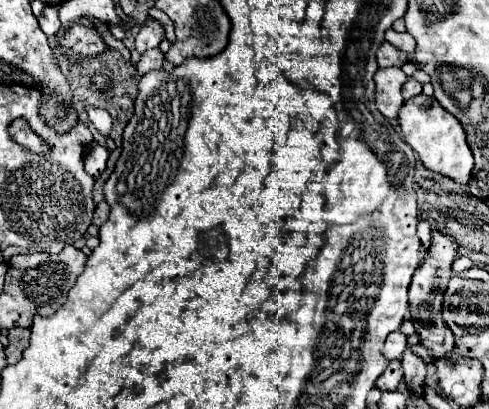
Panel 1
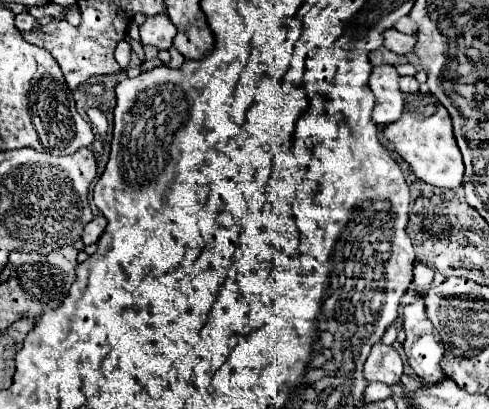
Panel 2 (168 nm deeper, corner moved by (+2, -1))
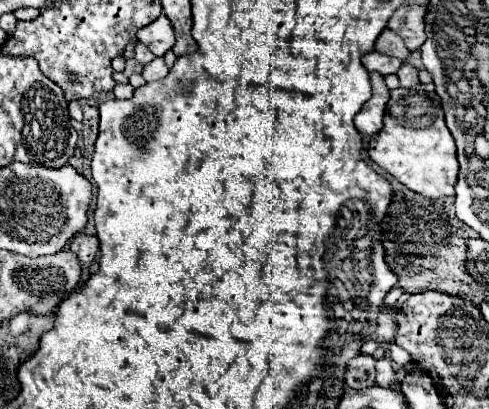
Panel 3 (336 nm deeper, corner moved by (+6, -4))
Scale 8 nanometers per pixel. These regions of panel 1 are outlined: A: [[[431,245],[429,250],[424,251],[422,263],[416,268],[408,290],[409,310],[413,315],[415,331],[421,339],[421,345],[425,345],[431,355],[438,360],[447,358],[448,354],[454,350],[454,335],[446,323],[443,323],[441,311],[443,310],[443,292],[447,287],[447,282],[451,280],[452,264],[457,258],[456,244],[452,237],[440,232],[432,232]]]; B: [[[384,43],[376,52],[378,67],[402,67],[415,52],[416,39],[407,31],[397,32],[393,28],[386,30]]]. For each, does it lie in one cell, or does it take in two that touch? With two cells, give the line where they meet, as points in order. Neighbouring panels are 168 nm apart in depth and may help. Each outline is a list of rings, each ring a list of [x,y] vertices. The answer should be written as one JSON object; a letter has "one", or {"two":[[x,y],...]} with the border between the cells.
{"A":"one","B":{"two":[[385,41],[398,48],[410,55]]}}

